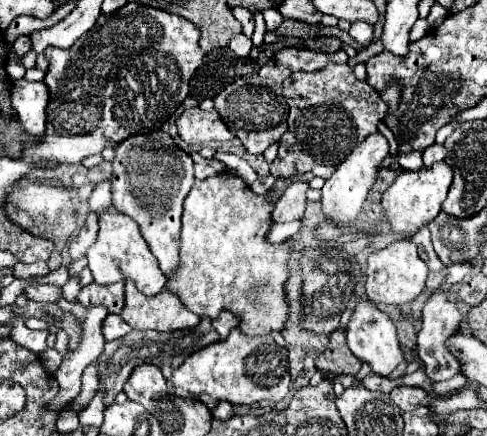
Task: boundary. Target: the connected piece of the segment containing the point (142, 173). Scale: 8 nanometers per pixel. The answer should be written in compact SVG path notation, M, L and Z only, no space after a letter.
M159 131L157 139L155 135L133 135L121 141L121 145L115 147L115 159L113 159L113 177L111 177L111 193L113 193L113 207L129 215L143 233L143 239L149 243L153 255L159 259L159 265L165 275L173 273L179 265L179 231L181 231L181 211L183 211L183 199L187 197L189 189L195 183L193 177L193 159L189 153L181 151L171 135Z

